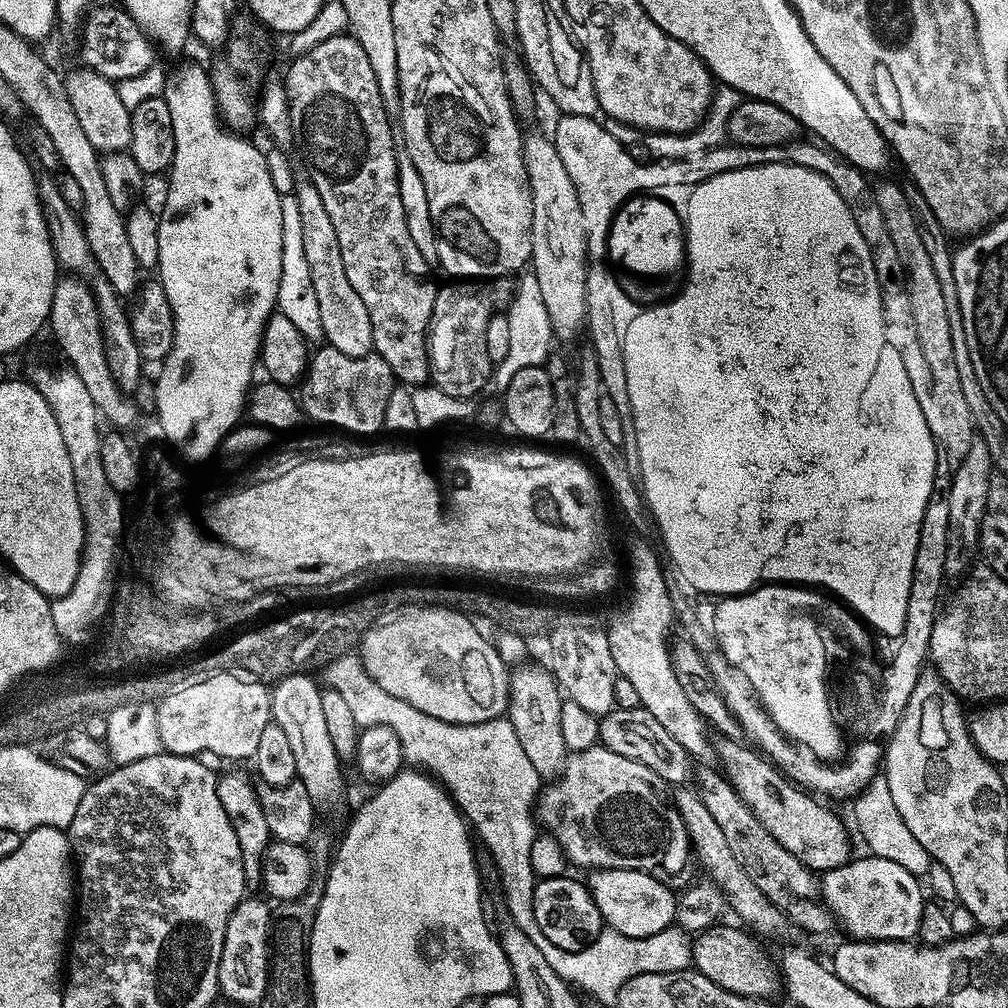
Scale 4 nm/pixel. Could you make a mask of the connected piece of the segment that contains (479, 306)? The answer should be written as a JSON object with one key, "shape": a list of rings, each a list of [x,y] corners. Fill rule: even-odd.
{"shape":[[[456,282],[453,288],[441,287],[436,294],[432,331],[430,333],[431,383],[442,394],[455,400],[477,399],[476,395],[493,379],[494,365],[487,353],[486,338],[499,300],[510,296],[504,288],[487,292],[487,287]]]}

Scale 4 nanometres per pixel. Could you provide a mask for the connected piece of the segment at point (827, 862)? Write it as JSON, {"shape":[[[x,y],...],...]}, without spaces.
{"shape":[[[721,739],[719,743],[718,756],[724,764],[722,765],[724,773],[732,784],[732,788],[746,802],[748,808],[766,826],[766,830],[769,830],[771,836],[779,842],[784,850],[789,850],[790,854],[793,854],[803,865],[816,874],[827,874],[851,861],[852,844],[848,830],[832,811],[810,797],[813,795],[798,787],[785,773],[780,772],[775,765],[760,756],[755,749],[735,740]]]}

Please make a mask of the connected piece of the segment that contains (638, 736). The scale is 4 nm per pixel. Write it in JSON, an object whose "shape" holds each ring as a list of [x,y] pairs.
{"shape":[[[616,708],[608,716],[600,720],[600,744],[614,754],[622,754],[622,758],[630,758],[630,762],[638,762],[646,766],[656,775],[657,781],[675,786],[684,786],[693,779],[693,757],[678,742],[674,742],[672,735],[644,708],[638,710],[622,710]]]}

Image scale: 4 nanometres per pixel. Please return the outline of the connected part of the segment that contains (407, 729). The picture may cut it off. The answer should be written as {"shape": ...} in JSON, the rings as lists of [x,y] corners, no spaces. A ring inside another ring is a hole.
{"shape":[[[341,654],[327,665],[327,687],[346,698],[347,705],[354,710],[354,718],[357,719],[360,730],[365,728],[394,730],[394,734],[398,734],[402,742],[405,761],[409,765],[419,766],[448,789],[469,825],[474,827],[475,833],[477,830],[480,834],[485,846],[488,847],[489,854],[492,855],[493,862],[496,863],[497,870],[500,871],[500,880],[504,883],[504,896],[508,899],[508,912],[512,915],[511,923],[518,930],[522,930],[522,934],[526,934],[526,938],[530,938],[530,942],[534,942],[534,946],[538,946],[542,954],[546,954],[546,962],[554,966],[554,970],[569,986],[575,986],[585,997],[593,996],[600,1004],[612,1006],[620,997],[622,986],[626,986],[626,982],[642,974],[686,972],[693,967],[693,937],[676,926],[648,938],[626,938],[620,932],[605,930],[597,940],[587,945],[589,948],[584,948],[581,952],[563,952],[562,949],[555,948],[544,937],[545,929],[534,918],[532,905],[532,893],[538,880],[536,868],[532,865],[532,851],[536,848],[536,828],[538,829],[538,820],[534,813],[537,811],[538,797],[542,792],[542,779],[537,770],[534,770],[530,759],[526,758],[526,753],[518,742],[518,735],[515,734],[510,720],[501,718],[485,724],[447,724],[438,718],[430,718],[430,714],[422,714],[422,710],[414,710],[414,706],[402,702],[402,698],[394,698],[394,694],[386,694],[386,690],[382,690],[382,686],[378,686],[378,682],[370,678],[370,674],[364,668],[363,659],[359,655],[348,655]]]}

